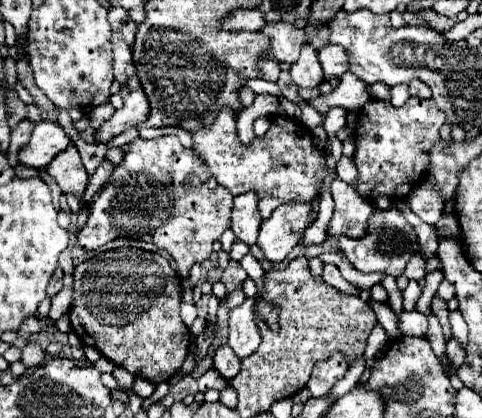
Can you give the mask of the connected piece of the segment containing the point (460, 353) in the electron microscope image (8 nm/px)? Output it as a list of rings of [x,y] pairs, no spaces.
[[[450,340],[450,342],[446,344],[446,350],[448,350],[448,358],[454,362],[454,366],[460,368],[466,356],[465,351],[460,348],[460,344],[458,344],[456,340]]]

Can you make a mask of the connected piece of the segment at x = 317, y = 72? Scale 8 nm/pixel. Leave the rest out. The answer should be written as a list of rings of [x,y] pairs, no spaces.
[[[302,44],[300,58],[296,64],[292,64],[290,74],[292,74],[294,84],[300,88],[316,88],[318,84],[326,80],[316,56],[316,48],[312,44]]]

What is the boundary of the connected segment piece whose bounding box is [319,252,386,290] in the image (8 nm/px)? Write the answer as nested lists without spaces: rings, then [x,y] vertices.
[[[333,252],[321,254],[319,258],[323,263],[332,263],[338,267],[342,276],[352,285],[362,290],[369,290],[374,284],[380,283],[386,276],[383,273],[364,274],[356,270],[345,257]]]

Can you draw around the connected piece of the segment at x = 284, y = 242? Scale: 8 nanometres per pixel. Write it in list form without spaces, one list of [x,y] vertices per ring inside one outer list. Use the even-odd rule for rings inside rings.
[[[282,204],[260,226],[258,246],[270,262],[282,262],[302,240],[304,230],[316,220],[312,204]]]

